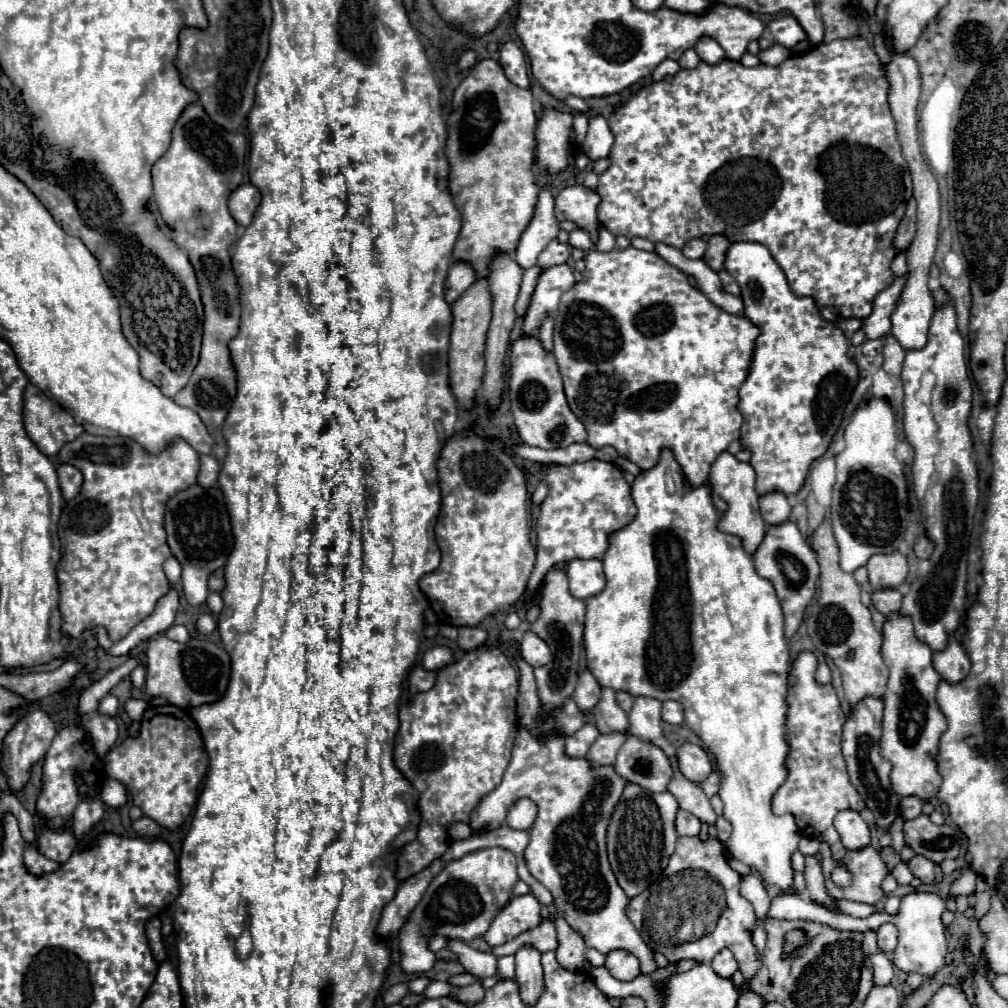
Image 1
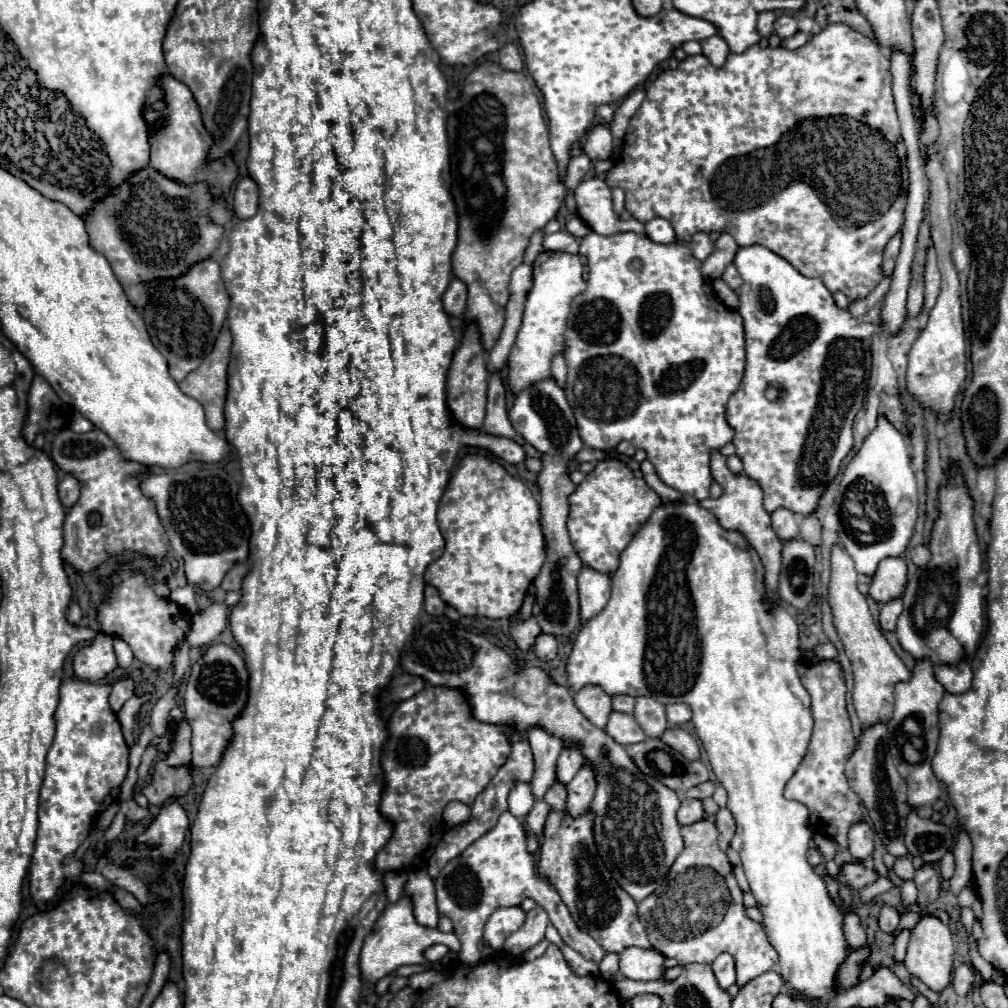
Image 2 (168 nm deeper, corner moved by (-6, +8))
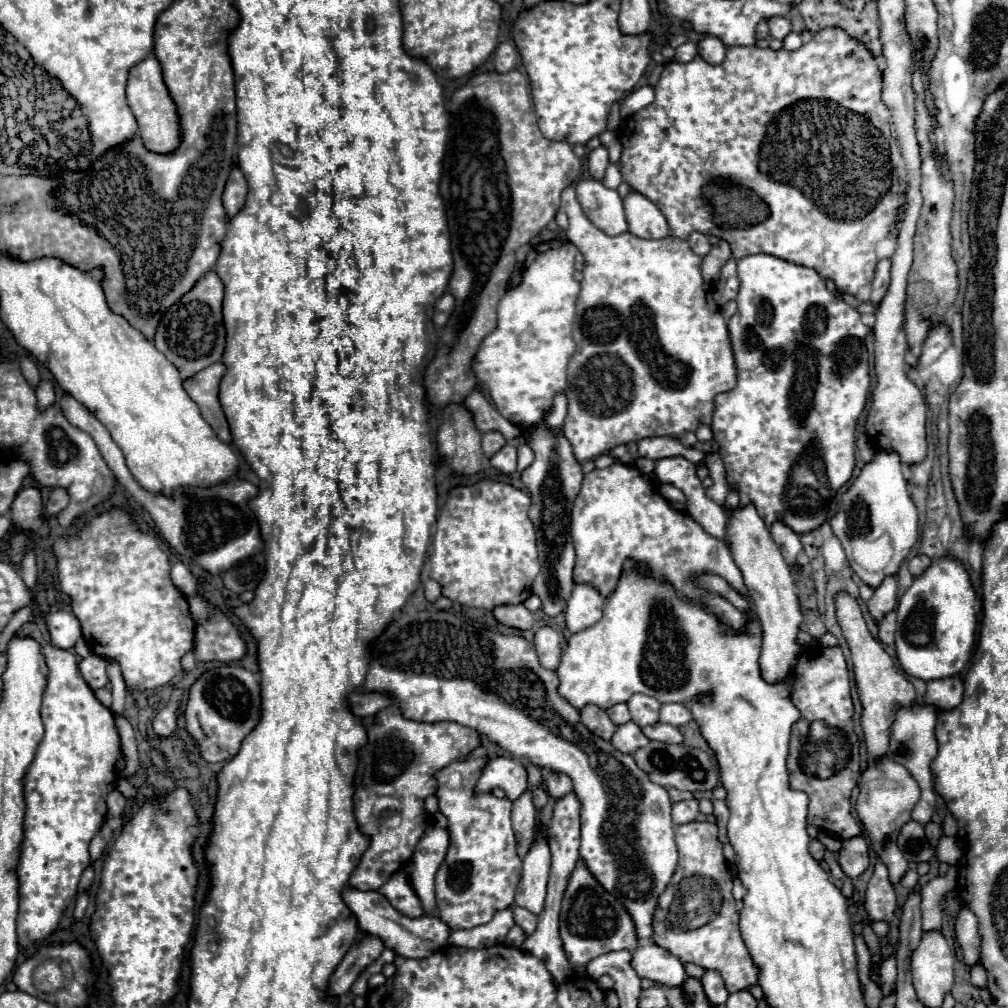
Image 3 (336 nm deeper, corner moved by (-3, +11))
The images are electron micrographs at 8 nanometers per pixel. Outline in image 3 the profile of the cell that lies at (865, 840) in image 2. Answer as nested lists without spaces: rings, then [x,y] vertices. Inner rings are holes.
[[[863,836],[843,842],[843,846],[837,854],[837,860],[839,860],[839,866],[847,878],[857,878],[867,870],[867,866],[869,866],[867,850],[869,848],[867,848],[867,842]]]

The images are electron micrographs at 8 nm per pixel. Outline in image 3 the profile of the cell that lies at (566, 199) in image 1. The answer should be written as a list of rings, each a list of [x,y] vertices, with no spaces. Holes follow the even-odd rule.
[[[583,180],[577,184],[577,200],[585,216],[607,236],[627,232],[623,200],[617,190],[611,190],[597,180]]]

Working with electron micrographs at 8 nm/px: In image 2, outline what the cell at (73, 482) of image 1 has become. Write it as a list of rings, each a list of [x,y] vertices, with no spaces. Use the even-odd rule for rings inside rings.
[[[66,473],[62,477],[62,481],[58,483],[58,495],[60,495],[60,501],[64,507],[72,507],[76,503],[76,499],[80,497],[80,481],[74,475]]]

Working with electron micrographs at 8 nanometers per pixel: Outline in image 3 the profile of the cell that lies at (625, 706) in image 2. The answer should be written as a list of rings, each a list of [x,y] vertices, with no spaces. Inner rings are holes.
[[[615,704],[613,708],[607,710],[607,714],[613,720],[613,724],[617,724],[617,726],[621,726],[621,724],[625,724],[625,722],[631,720],[629,710],[627,710],[627,704]]]

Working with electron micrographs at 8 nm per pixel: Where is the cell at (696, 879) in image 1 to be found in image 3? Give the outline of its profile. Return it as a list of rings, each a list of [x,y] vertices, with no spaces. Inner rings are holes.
[[[689,822],[677,826],[675,842],[679,848],[679,866],[665,892],[659,896],[659,904],[653,918],[653,942],[669,950],[681,962],[693,962],[697,966],[703,966],[705,970],[719,972],[729,992],[747,990],[749,986],[757,984],[757,968],[753,968],[753,960],[739,932],[739,912],[735,910],[735,900],[731,896],[731,874],[723,858],[723,844],[717,840],[717,824]]]

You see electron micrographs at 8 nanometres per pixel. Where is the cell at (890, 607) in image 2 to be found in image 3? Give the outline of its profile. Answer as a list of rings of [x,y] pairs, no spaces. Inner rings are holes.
[[[889,612],[889,616],[885,616],[879,622],[879,638],[881,638],[881,642],[893,646],[893,642],[895,642],[895,630],[897,630],[897,614]]]

